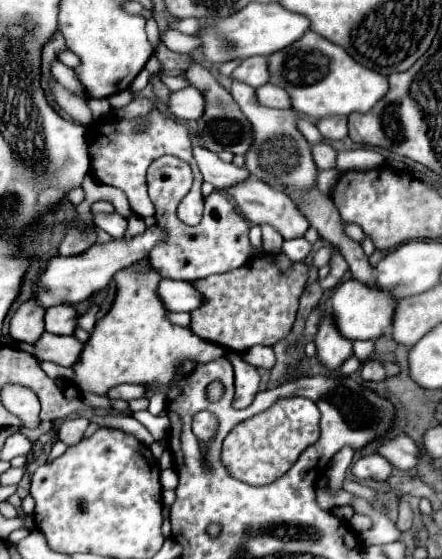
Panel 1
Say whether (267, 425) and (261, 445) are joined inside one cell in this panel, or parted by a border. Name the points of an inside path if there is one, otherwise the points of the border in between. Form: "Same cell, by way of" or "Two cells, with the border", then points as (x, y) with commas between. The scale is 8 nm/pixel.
Same cell, by way of (260, 435)

